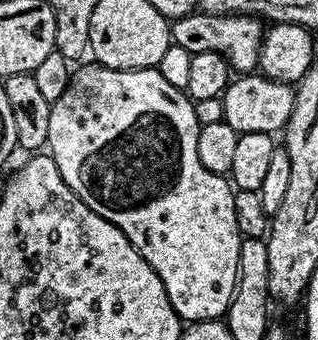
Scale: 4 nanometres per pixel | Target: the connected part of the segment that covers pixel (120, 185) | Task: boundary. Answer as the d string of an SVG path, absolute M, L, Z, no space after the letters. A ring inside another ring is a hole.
M77 65L73 69L72 79L66 92L62 92L62 96L58 96L58 100L52 103L47 153L52 155L54 164L58 164L58 172L62 176L62 180L66 180L66 184L70 184L72 191L91 210L98 212L98 216L110 220L110 224L117 226L130 240L130 244L134 244L136 251L148 261L150 268L154 268L154 272L158 272L158 276L166 288L166 296L170 296L170 304L181 320L191 324L223 319L228 313L228 305L232 303L232 293L236 291L238 252L242 235L238 228L238 221L235 220L235 193L231 181L223 174L210 172L210 168L202 168L202 160L198 160L198 136L201 124L196 115L196 103L188 97L185 91L174 88L174 84L166 81L166 76L162 76L159 69L115 70L109 66L91 65Z

